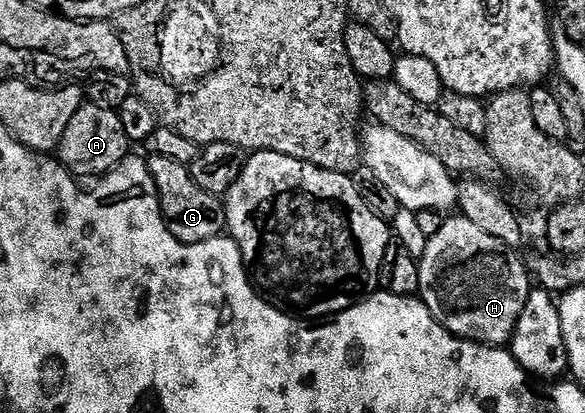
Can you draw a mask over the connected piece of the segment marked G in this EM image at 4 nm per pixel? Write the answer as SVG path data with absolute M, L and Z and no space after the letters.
M152 155L147 159L147 168L159 194L163 219L167 223L169 233L173 233L179 243L200 243L218 239L224 234L224 200L201 189L191 176L190 166L179 164L170 157Z

